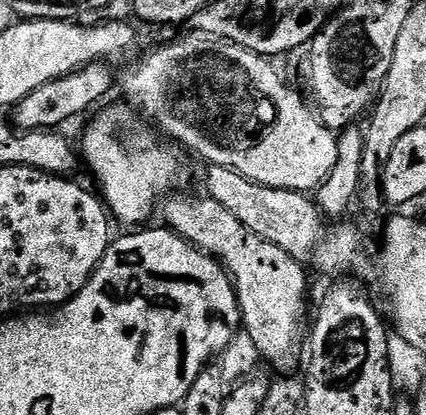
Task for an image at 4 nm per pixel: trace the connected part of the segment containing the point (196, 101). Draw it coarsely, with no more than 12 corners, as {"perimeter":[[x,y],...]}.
{"perimeter":[[188,33],[121,86],[209,166],[316,191],[338,135],[270,59]]}

